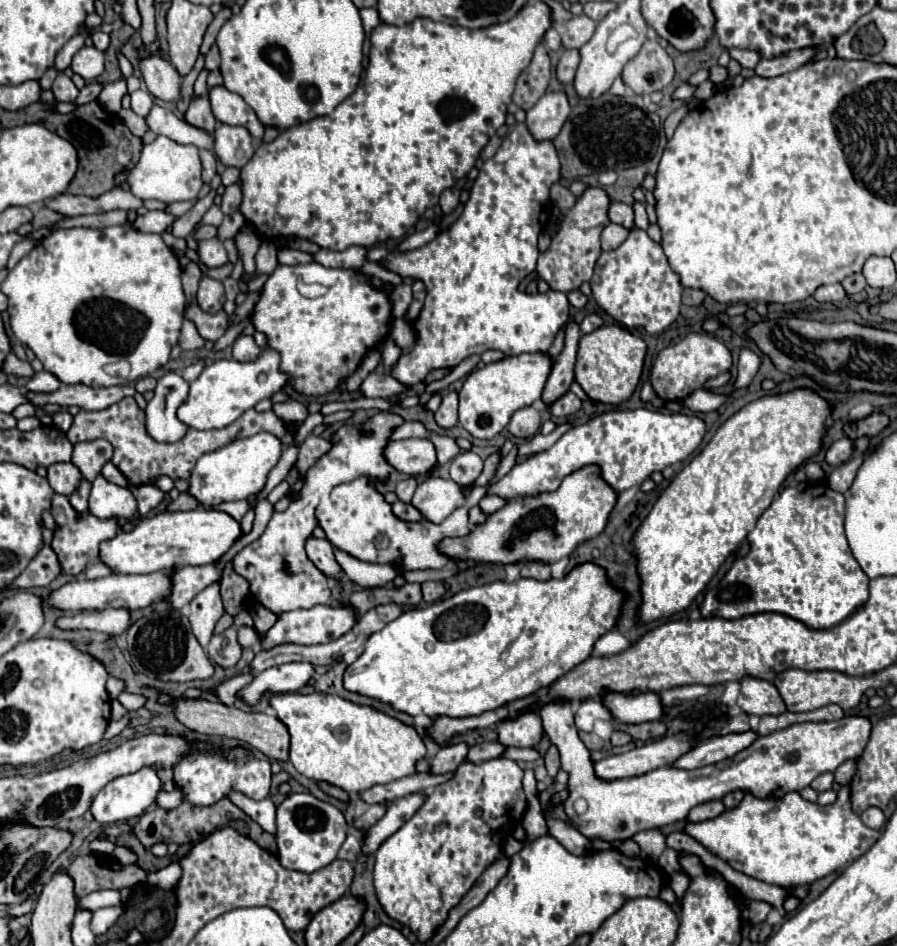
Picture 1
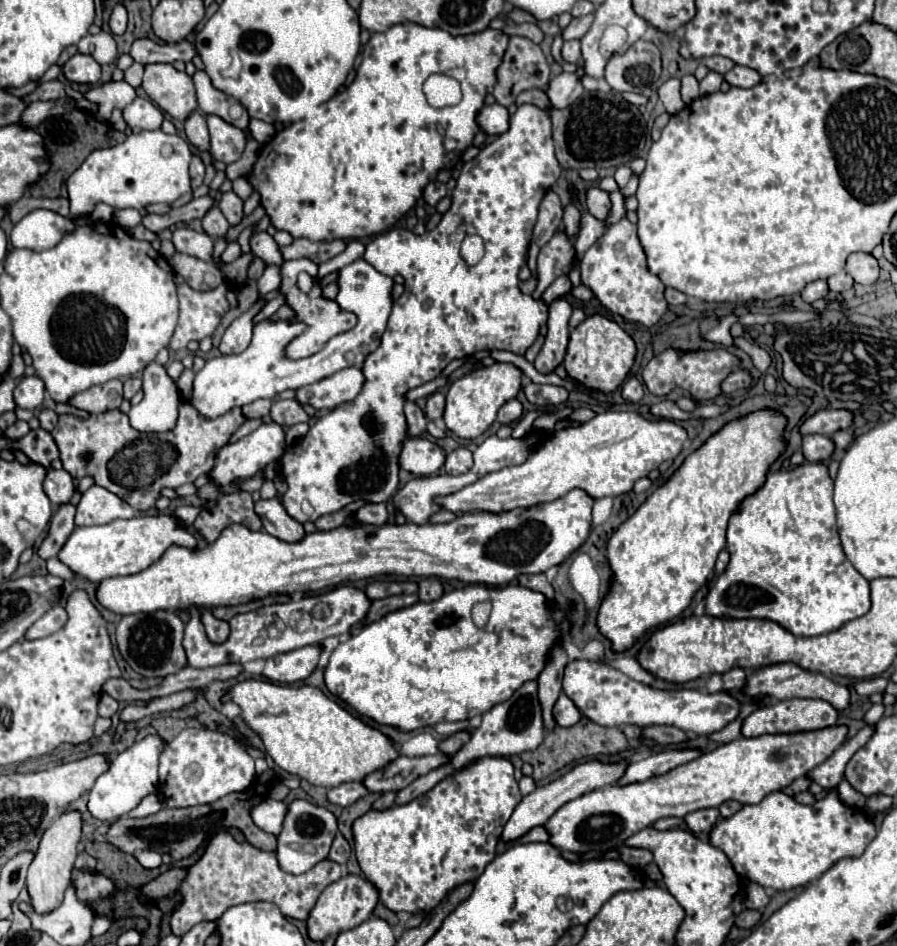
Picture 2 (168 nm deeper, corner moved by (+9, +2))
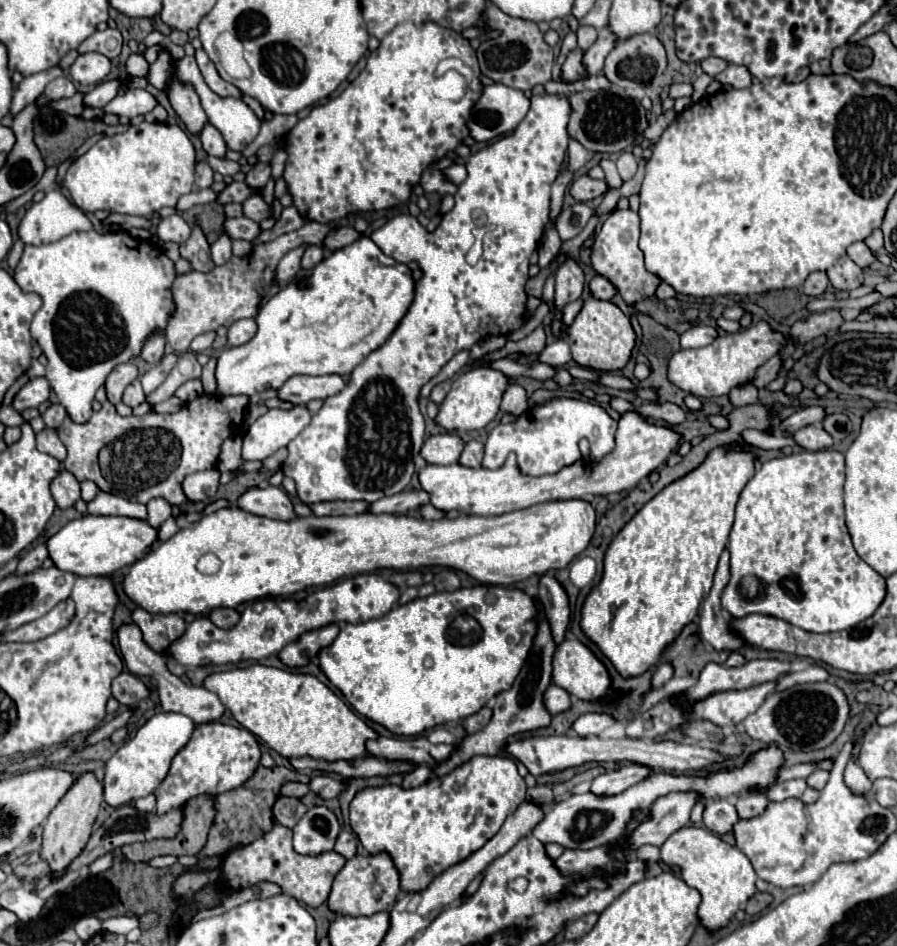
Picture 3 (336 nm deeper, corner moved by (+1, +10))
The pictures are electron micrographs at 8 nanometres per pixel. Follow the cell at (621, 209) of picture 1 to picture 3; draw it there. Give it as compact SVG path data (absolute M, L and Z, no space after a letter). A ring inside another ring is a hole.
M580 175L572 185L570 185L570 195L576 201L590 201L594 197L600 197L608 189L606 181L596 181L590 179L588 175Z

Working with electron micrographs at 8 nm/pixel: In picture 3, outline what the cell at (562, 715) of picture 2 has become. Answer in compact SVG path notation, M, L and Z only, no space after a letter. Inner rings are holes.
M550 683L550 687L544 693L544 707L548 709L550 715L554 713L562 713L562 709L566 709L566 705L570 705L570 695L560 689L558 685Z

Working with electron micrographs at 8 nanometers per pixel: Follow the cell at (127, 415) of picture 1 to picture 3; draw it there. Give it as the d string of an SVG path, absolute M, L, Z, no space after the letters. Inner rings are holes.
M104 387L98 391L98 401L102 409L86 425L74 425L70 419L60 425L60 441L68 447L64 467L80 483L86 479L94 481L100 491L134 503L148 503L154 497L162 497L170 505L188 503L182 491L184 477L216 465L222 441L242 425L248 405L246 395L200 395L172 415L146 413L142 417L120 417L106 399Z

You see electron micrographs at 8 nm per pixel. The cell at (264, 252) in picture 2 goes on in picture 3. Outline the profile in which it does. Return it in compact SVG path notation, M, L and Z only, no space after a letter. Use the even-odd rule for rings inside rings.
M226 217L222 229L230 239L246 239L246 241L254 241L260 233L258 223L250 221L248 217Z

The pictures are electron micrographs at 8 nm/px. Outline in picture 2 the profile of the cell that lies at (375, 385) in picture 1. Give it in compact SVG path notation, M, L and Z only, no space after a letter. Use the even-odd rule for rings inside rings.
M350 367L342 369L342 373L334 373L334 377L326 377L314 385L306 385L298 389L296 399L304 405L312 405L314 409L334 409L340 403L352 401L364 387L366 379L362 369Z

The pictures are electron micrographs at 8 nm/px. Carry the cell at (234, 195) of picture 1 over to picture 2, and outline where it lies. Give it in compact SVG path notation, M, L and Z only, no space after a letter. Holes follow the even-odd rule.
M234 191L224 193L222 199L220 199L220 203L218 203L218 207L220 207L220 211L224 213L224 217L232 225L236 225L242 219L242 199Z

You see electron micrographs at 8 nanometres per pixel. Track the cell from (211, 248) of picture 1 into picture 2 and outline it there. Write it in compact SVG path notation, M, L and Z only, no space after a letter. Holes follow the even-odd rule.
M176 229L172 235L172 243L176 251L192 255L202 261L212 261L214 257L214 241L206 233L196 233L192 229Z

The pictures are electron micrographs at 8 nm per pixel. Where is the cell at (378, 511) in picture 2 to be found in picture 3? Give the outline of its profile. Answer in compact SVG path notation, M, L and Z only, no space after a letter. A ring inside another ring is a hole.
M322 501L308 505L316 517L326 515L358 515L368 509L366 501Z

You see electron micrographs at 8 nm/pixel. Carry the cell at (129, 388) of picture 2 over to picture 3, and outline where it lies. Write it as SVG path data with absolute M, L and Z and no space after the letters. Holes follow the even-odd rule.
M138 379L126 387L126 391L122 395L122 403L126 403L128 407L138 407L144 403L144 391L142 391L142 385Z

